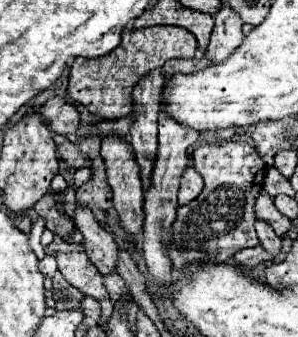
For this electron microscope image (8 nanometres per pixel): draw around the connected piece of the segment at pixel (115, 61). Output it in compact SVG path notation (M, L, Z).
M145 27L137 31L123 31L121 45L99 59L85 59L77 57L71 75L69 75L69 97L81 105L85 105L93 115L101 119L121 119L131 115L133 111L133 87L143 79L143 75L151 73L153 69L163 67L169 59L193 59L197 51L197 39L181 29L181 27Z

